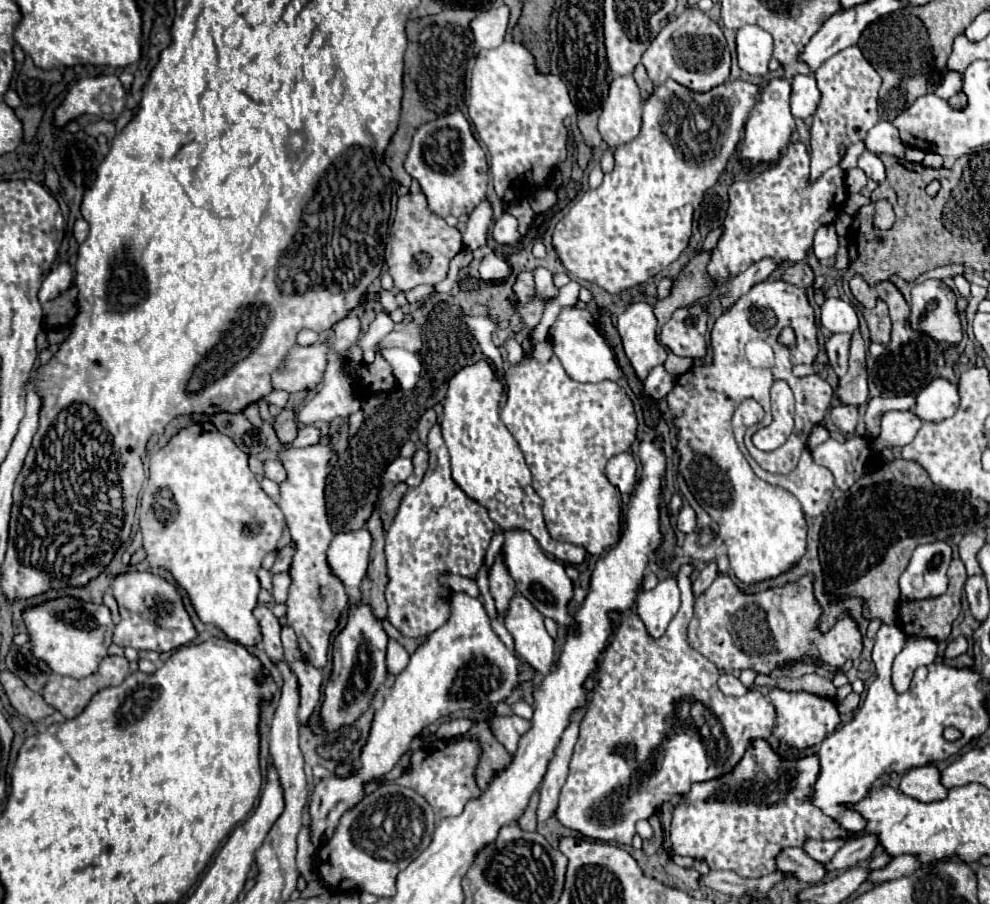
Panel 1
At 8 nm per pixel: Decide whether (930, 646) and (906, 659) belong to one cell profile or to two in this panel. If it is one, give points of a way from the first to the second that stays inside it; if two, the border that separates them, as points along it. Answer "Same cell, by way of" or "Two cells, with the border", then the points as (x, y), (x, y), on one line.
Same cell, by way of (925, 646)

